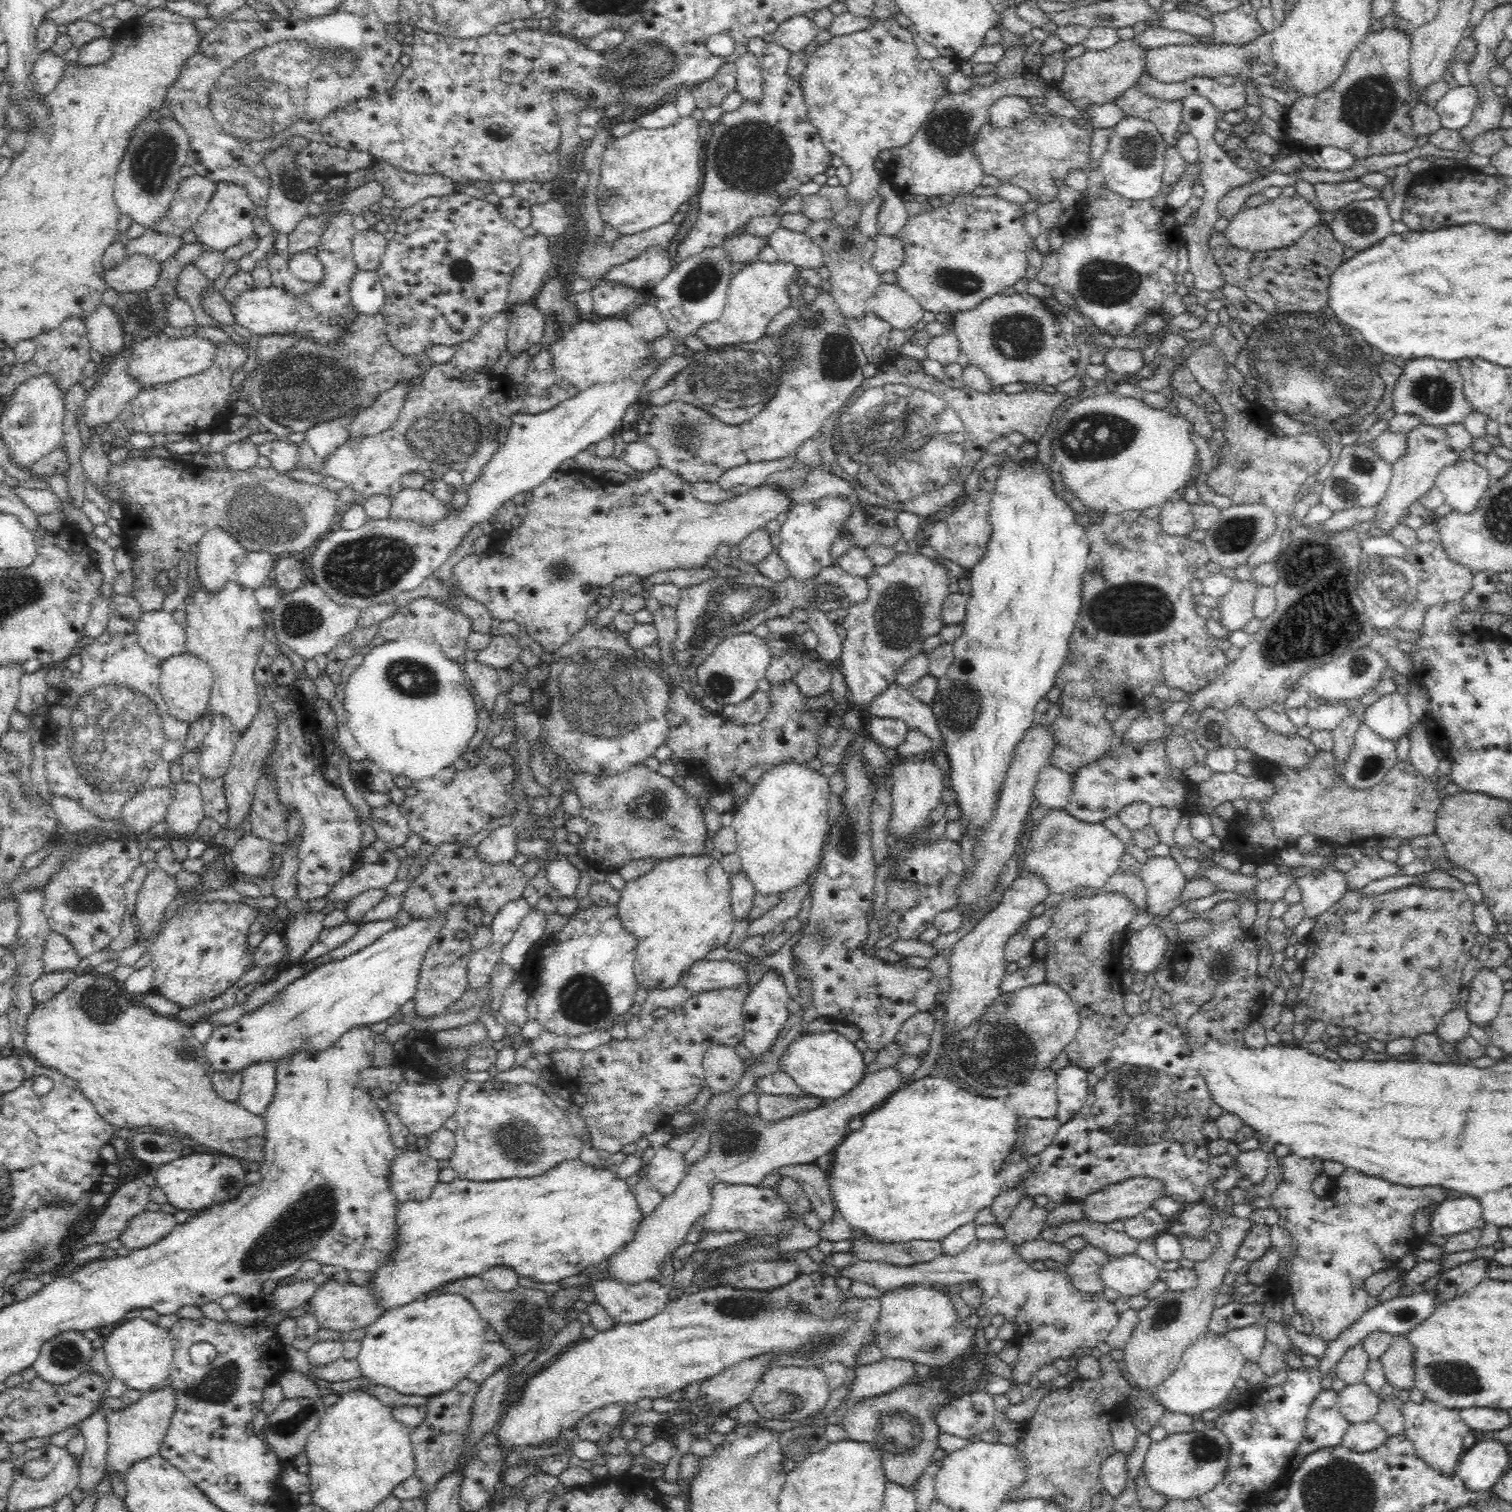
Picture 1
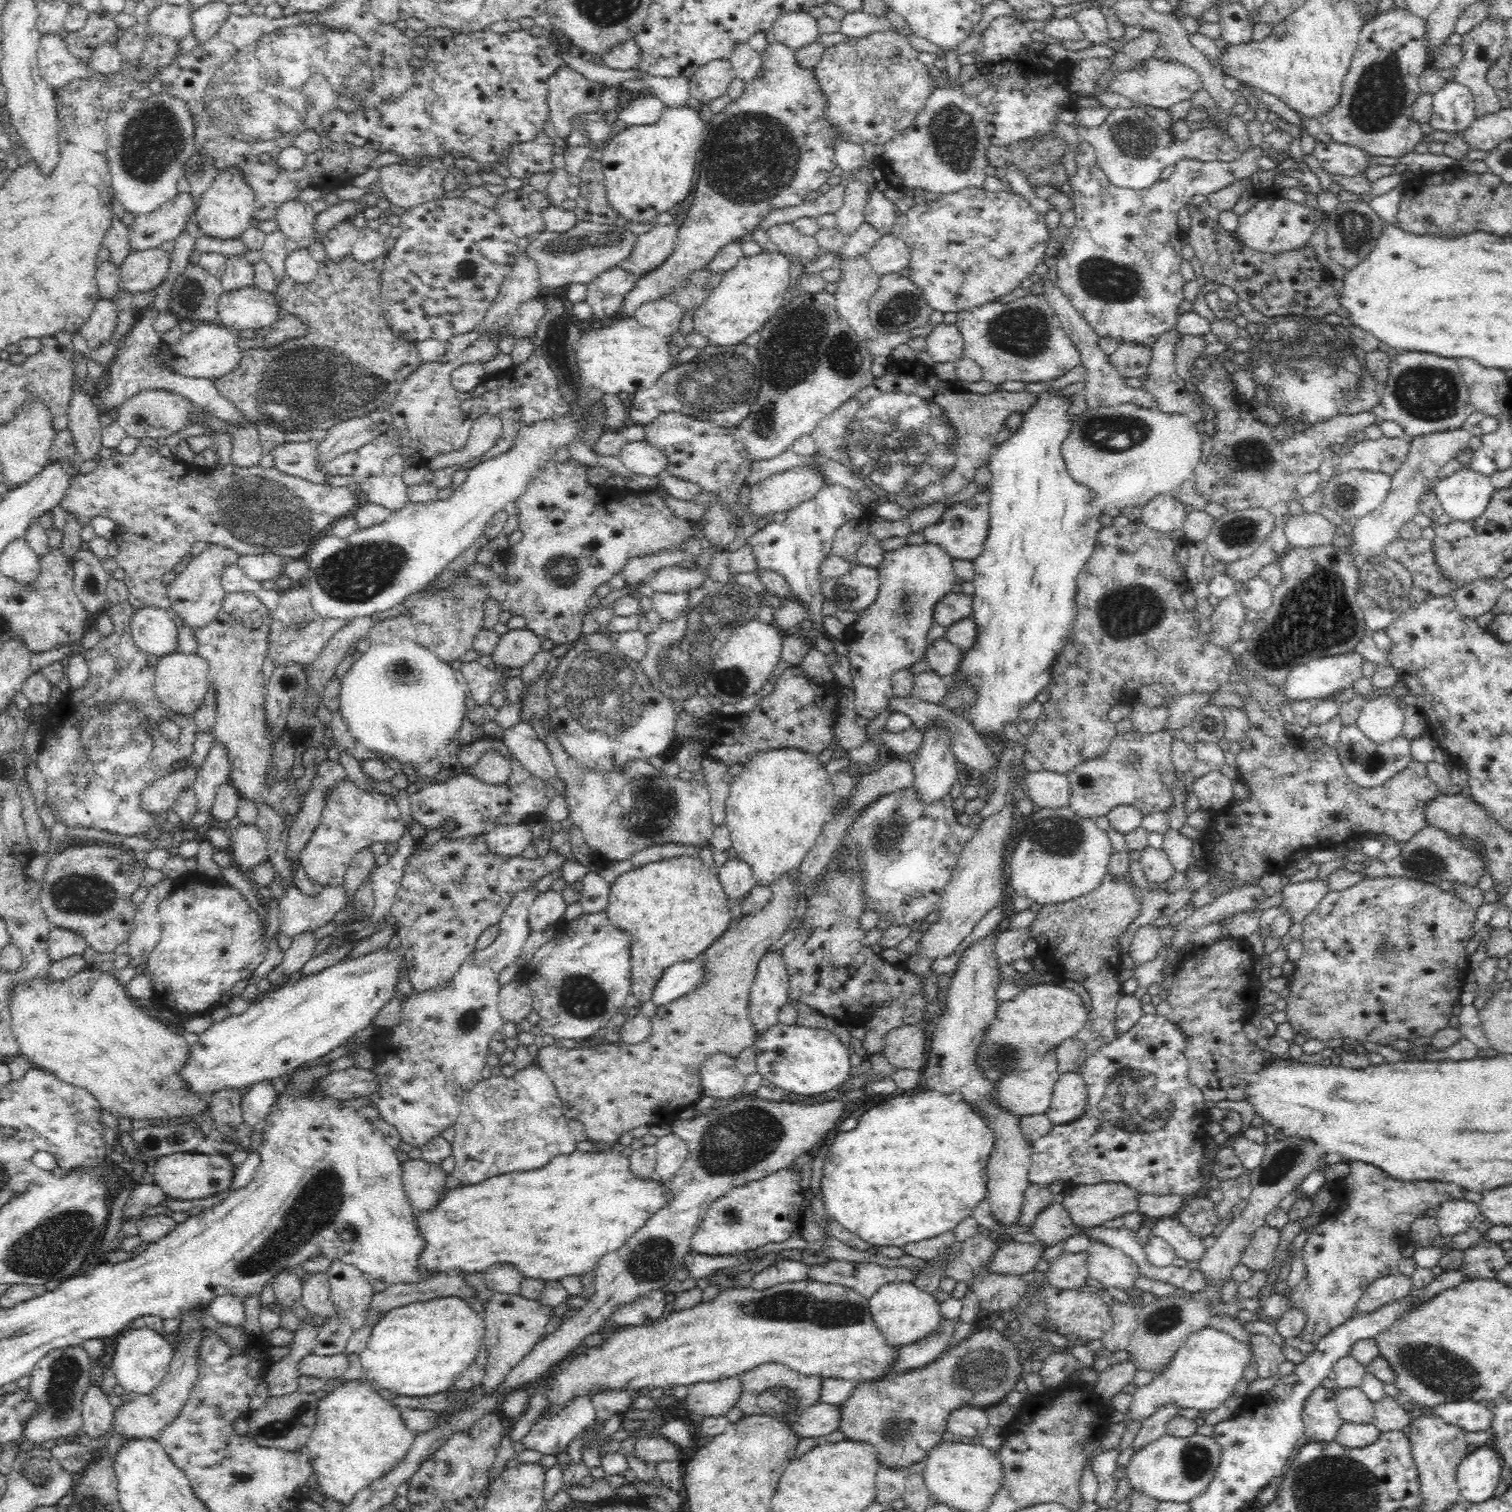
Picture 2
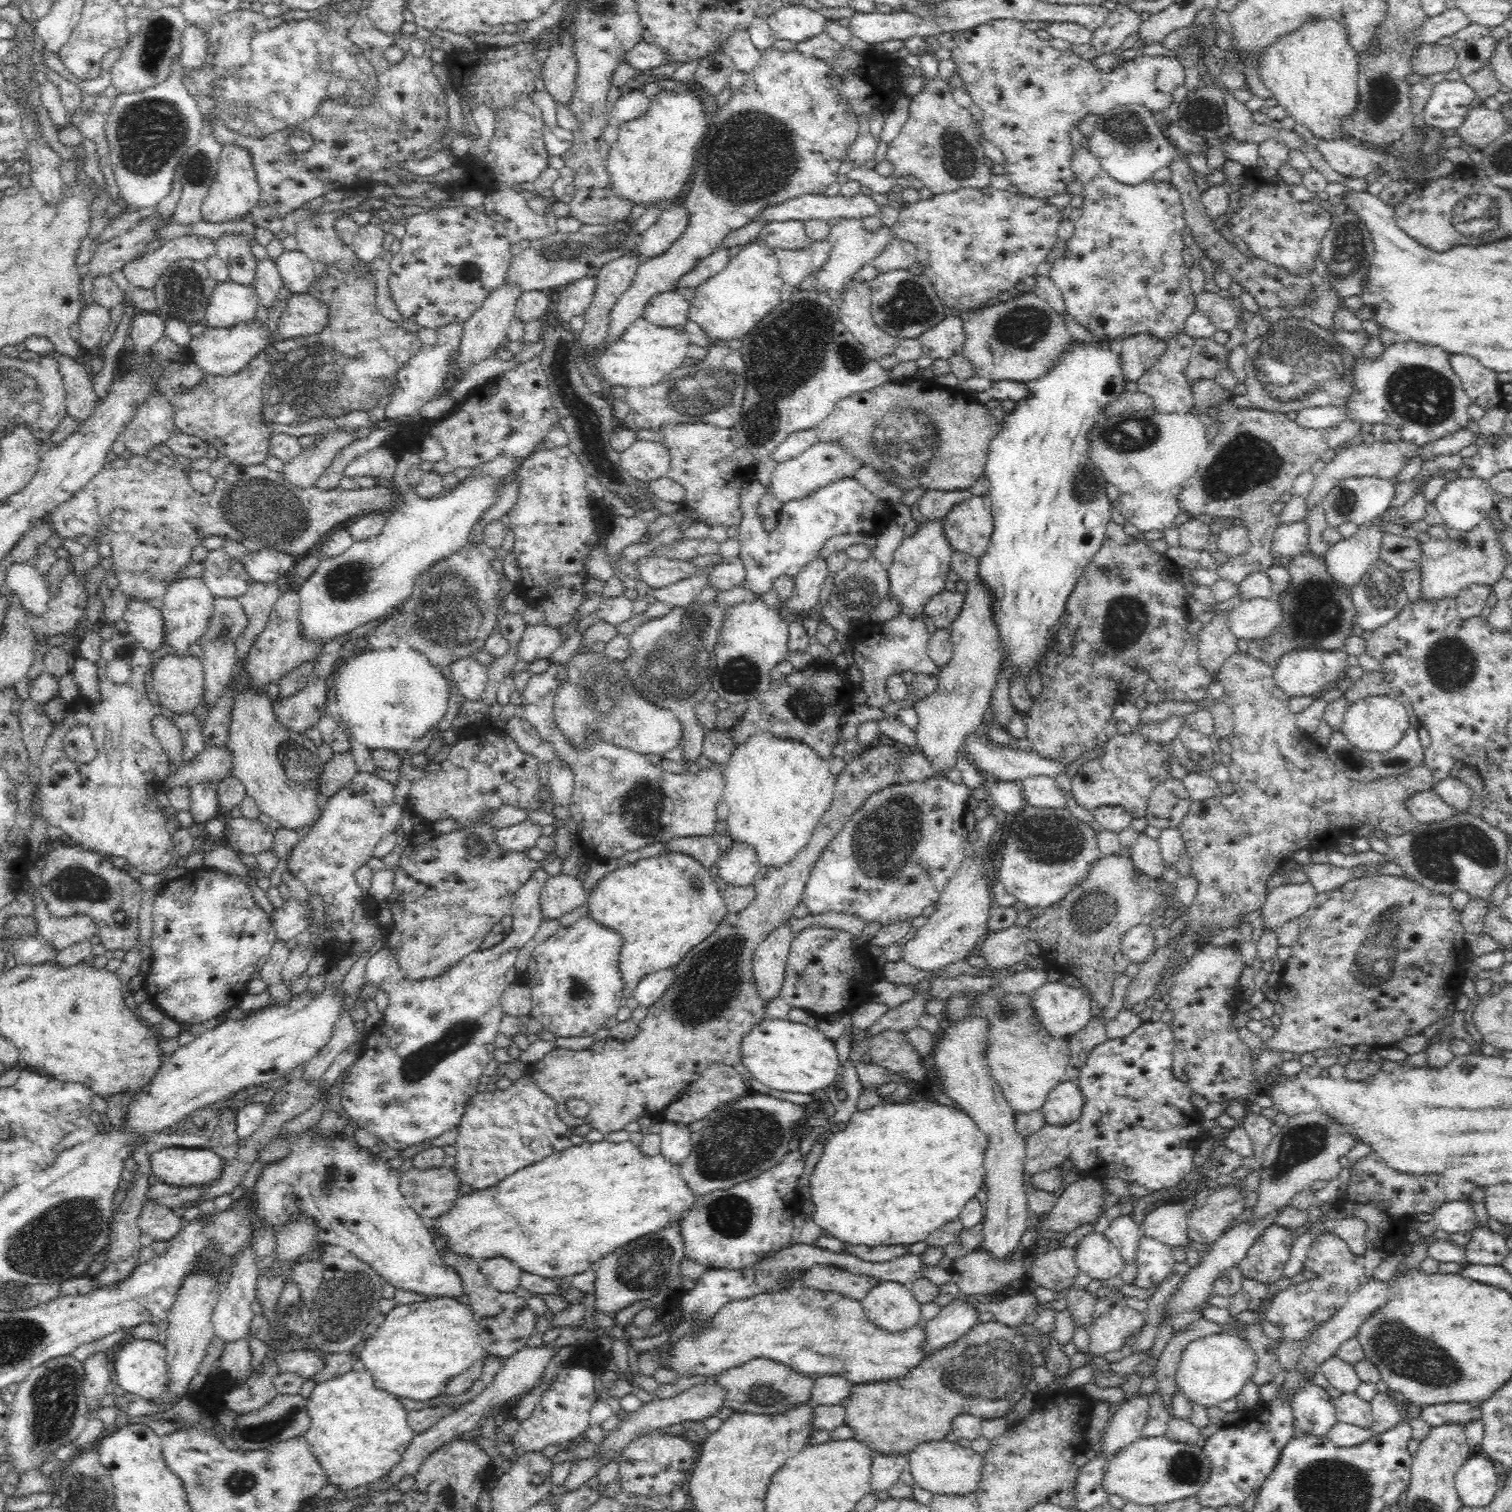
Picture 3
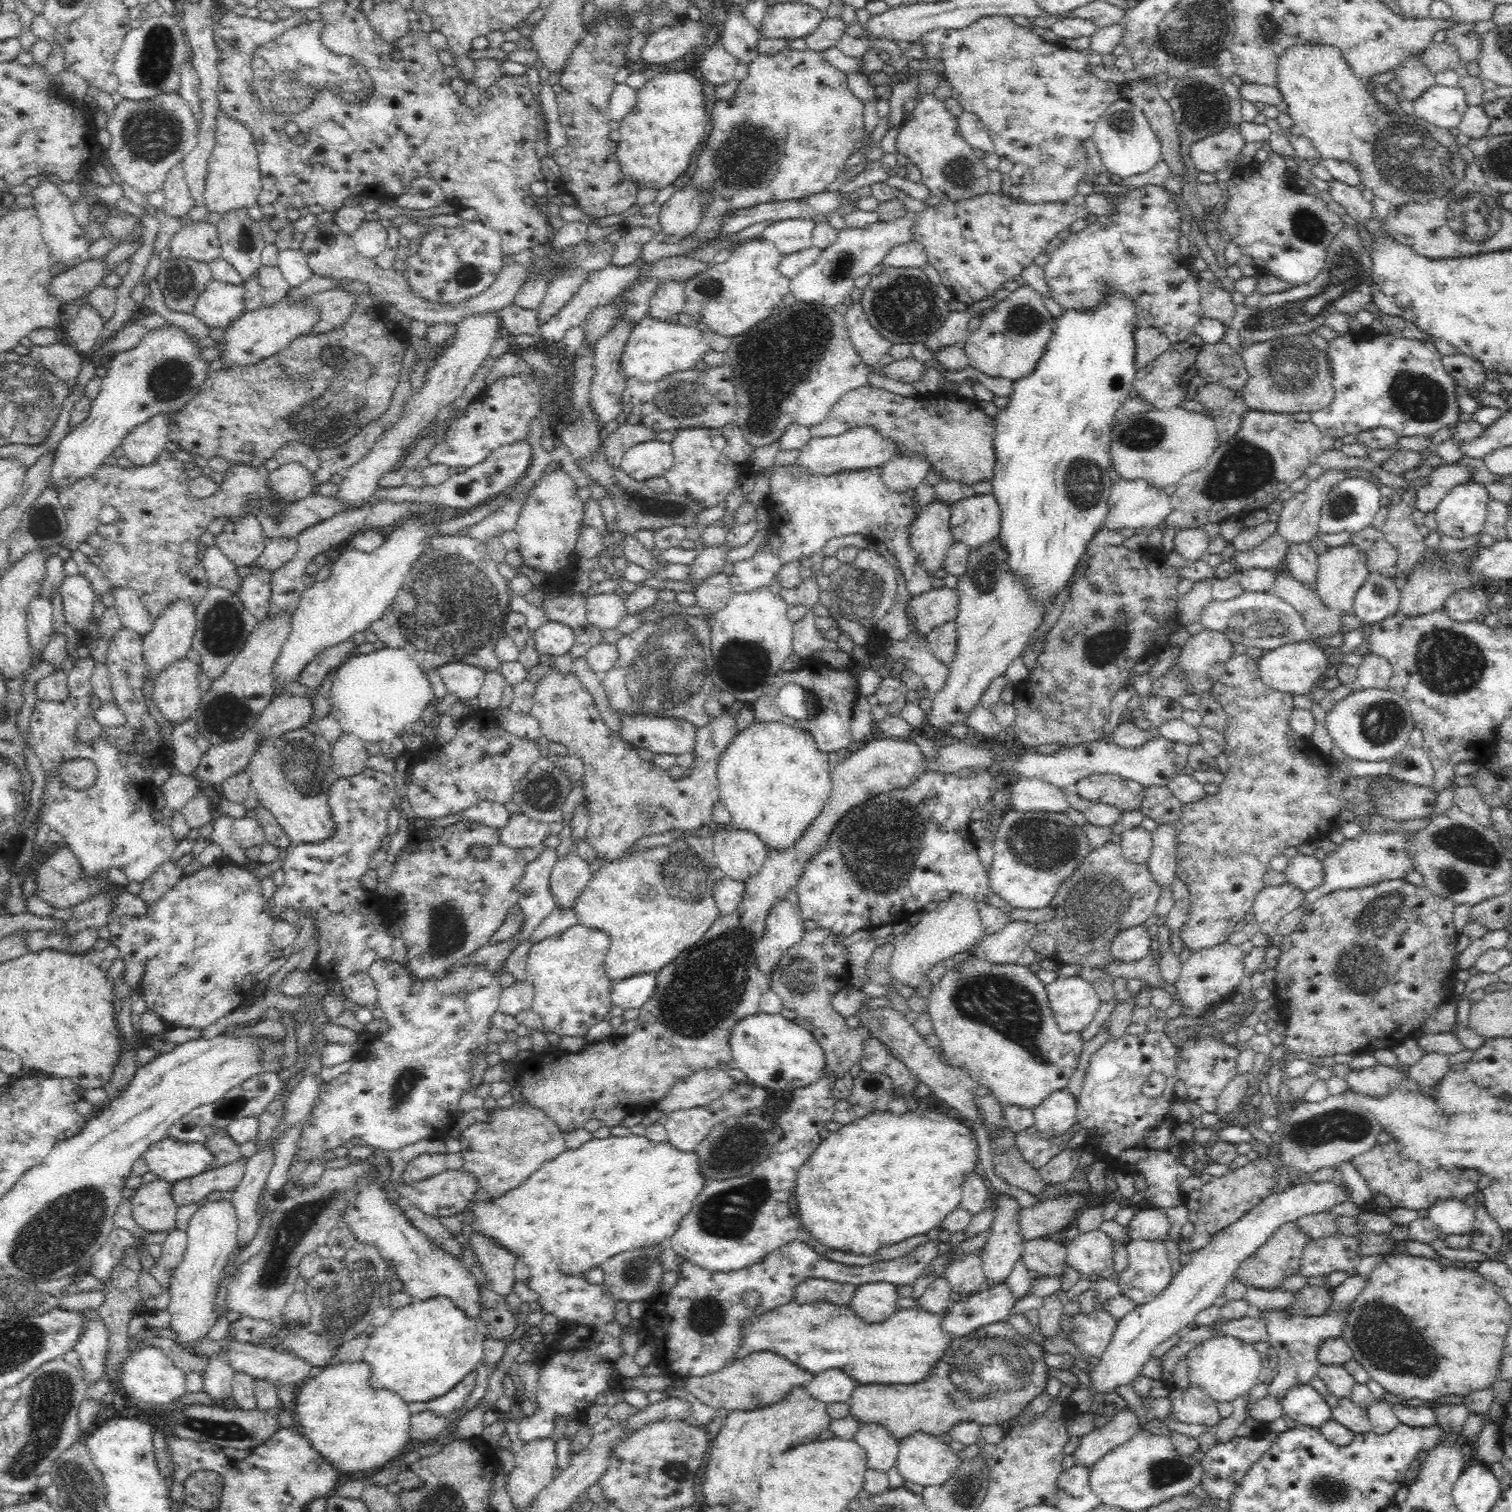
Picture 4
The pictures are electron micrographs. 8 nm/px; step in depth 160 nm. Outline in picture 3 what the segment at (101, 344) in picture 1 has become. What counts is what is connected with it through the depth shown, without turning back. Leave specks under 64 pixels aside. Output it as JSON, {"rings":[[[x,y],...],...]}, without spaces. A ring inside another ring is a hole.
{"rings":[[[92,302],[81,310],[77,323],[80,327],[78,343],[82,348],[94,350],[100,344],[100,338],[110,324],[110,310],[101,304]]]}

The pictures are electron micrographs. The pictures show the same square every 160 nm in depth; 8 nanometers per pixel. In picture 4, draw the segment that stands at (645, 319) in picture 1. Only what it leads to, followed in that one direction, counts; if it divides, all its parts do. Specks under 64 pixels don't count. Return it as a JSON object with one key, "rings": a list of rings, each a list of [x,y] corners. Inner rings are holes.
{"rings":[[[666,282],[660,285],[650,297],[649,315],[661,321],[676,318],[683,312],[685,300],[685,287],[682,283]]]}

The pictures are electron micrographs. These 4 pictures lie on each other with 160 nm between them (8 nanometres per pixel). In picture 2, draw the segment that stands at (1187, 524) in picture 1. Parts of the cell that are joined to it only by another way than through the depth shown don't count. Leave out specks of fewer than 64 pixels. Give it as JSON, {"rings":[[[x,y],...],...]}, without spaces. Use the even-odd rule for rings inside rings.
{"rings":[[[1162,493],[1140,507],[1140,520],[1158,532],[1169,533],[1183,527],[1186,507],[1170,493]]]}

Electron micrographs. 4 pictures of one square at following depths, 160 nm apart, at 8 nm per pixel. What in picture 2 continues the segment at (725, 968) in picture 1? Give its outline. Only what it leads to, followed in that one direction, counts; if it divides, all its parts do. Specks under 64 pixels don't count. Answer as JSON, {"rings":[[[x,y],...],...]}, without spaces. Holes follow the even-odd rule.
{"rings":[[[700,956],[690,961],[671,964],[665,968],[662,976],[659,976],[650,1000],[658,1007],[664,1006],[699,987],[706,979]]]}

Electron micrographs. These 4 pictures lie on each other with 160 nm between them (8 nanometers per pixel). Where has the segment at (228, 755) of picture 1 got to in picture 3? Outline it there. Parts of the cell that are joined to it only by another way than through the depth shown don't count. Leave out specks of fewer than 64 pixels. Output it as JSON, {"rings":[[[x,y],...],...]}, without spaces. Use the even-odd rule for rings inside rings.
{"rings":[[[210,780],[191,786],[189,812],[195,823],[202,825],[218,816],[220,811],[217,797],[218,782],[220,780]]]}

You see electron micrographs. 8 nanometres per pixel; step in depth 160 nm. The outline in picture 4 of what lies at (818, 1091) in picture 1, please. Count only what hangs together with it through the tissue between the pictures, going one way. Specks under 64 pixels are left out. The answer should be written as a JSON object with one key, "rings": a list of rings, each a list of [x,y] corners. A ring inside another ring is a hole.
{"rings":[[[758,1012],[739,1020],[732,1029],[729,1045],[733,1063],[748,1077],[748,1082],[768,1090],[792,1091],[796,1088],[806,1088],[825,1076],[826,1059],[820,1045],[812,1036],[811,1031],[797,1025],[793,1020],[786,1019],[781,1013],[769,1015]]]}

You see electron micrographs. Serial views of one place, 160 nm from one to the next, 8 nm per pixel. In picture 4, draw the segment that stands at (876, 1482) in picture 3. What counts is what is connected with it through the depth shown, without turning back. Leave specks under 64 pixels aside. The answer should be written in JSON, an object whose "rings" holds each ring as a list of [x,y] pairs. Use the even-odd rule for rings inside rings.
{"rings":[[[859,1423],[853,1440],[865,1450],[868,1469],[886,1473],[896,1464],[899,1442],[882,1425]]]}

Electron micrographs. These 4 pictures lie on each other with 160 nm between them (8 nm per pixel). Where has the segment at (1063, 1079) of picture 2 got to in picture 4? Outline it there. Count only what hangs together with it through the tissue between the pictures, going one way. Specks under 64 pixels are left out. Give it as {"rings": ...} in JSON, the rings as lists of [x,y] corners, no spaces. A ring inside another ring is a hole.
{"rings":[[[1068,1088],[1050,1094],[1033,1109],[1034,1127],[1044,1139],[1066,1135],[1077,1122],[1077,1102]]]}

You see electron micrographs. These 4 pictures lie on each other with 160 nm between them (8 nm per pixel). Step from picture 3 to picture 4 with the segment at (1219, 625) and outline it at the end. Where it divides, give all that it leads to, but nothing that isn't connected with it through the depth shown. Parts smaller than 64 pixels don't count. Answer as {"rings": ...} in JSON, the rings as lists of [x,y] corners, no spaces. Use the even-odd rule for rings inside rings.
{"rings":[[[1204,629],[1188,638],[1175,662],[1193,694],[1203,696],[1218,682],[1233,655],[1233,644],[1226,636]]]}

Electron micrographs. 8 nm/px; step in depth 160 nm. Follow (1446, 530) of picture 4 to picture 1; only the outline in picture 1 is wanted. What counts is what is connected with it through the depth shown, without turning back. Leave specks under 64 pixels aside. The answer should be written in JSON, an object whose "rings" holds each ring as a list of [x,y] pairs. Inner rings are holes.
{"rings":[[[1457,460],[1441,470],[1436,476],[1435,486],[1442,491],[1446,504],[1450,504],[1456,512],[1466,514],[1478,506],[1489,482],[1487,469],[1473,460]]]}

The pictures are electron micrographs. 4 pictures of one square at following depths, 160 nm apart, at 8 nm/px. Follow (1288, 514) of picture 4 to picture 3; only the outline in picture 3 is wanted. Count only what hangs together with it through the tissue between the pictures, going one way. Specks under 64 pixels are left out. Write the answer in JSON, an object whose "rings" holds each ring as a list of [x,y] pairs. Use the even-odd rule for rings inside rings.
{"rings":[[[1402,438],[1394,442],[1378,442],[1374,440],[1373,443],[1362,442],[1348,448],[1339,448],[1332,462],[1329,462],[1321,473],[1315,475],[1312,488],[1305,498],[1307,510],[1310,511],[1312,508],[1316,508],[1318,504],[1321,504],[1331,488],[1338,486],[1346,478],[1372,476],[1382,479],[1394,479],[1408,464],[1408,461],[1416,456],[1418,448],[1418,445]]]}

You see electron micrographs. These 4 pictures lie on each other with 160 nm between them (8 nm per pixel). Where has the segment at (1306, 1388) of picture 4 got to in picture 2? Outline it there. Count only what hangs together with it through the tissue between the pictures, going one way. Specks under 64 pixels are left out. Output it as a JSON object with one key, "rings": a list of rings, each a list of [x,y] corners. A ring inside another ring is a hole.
{"rings":[[[1321,1385],[1315,1388],[1305,1400],[1302,1420],[1304,1436],[1309,1441],[1329,1443],[1335,1440],[1343,1420],[1336,1406],[1337,1394]]]}

